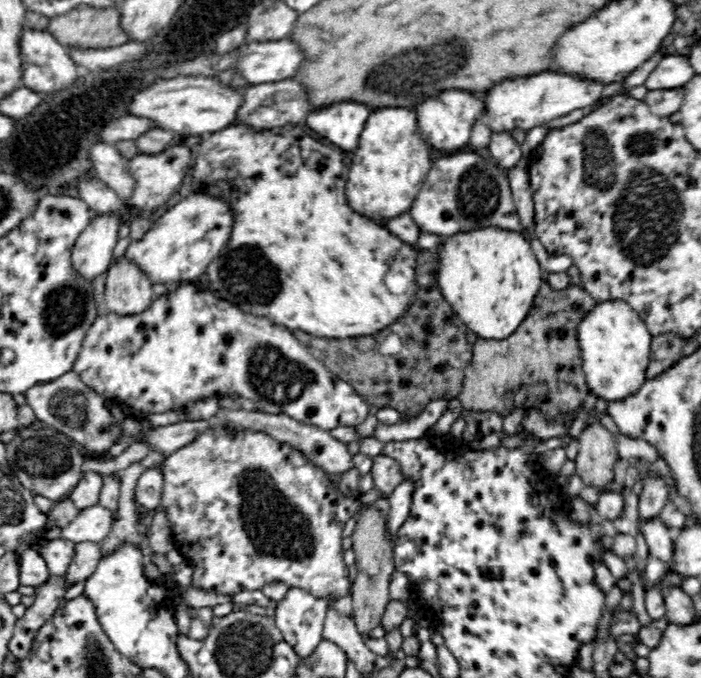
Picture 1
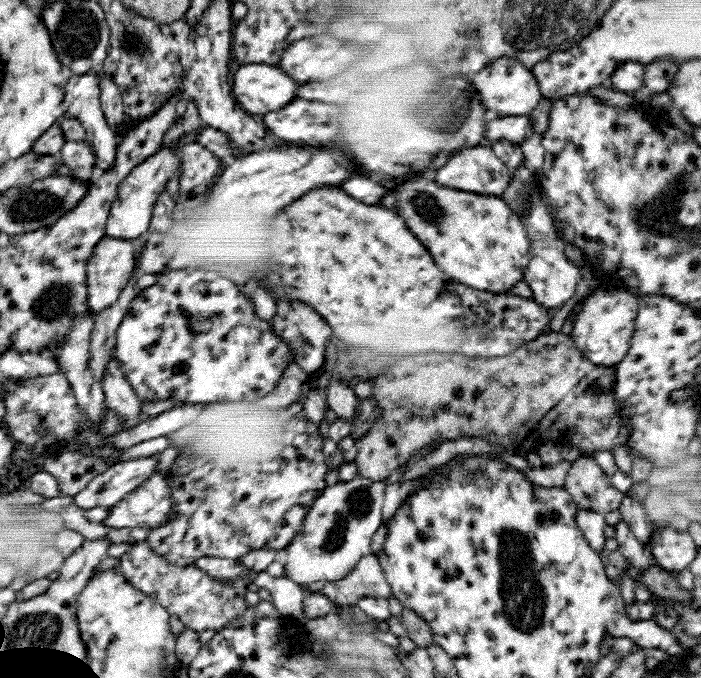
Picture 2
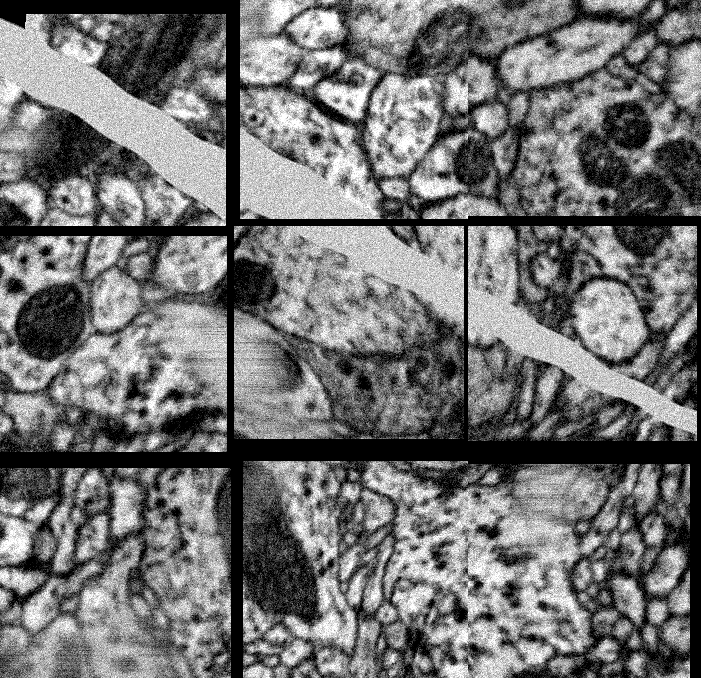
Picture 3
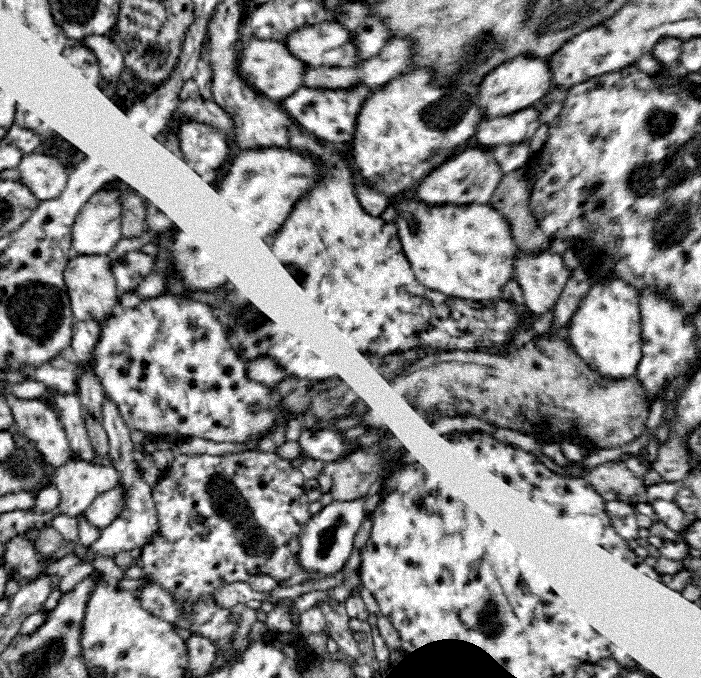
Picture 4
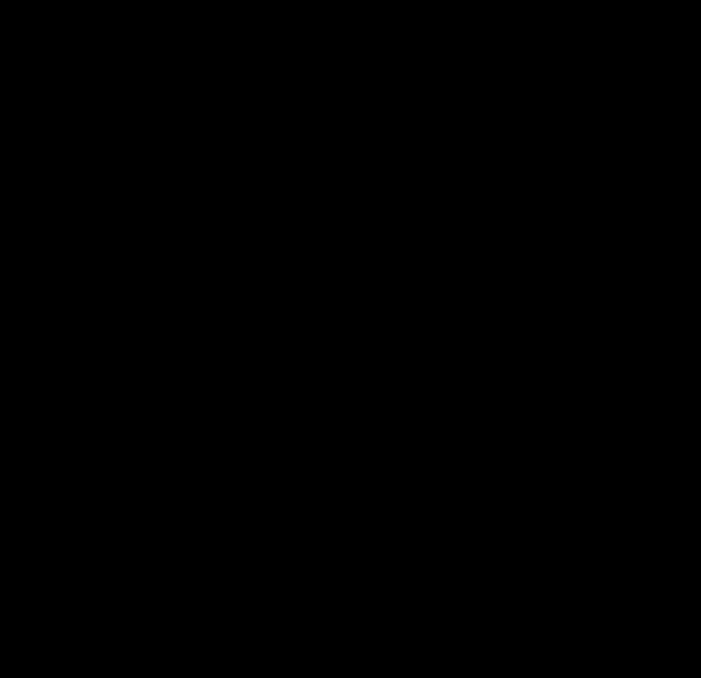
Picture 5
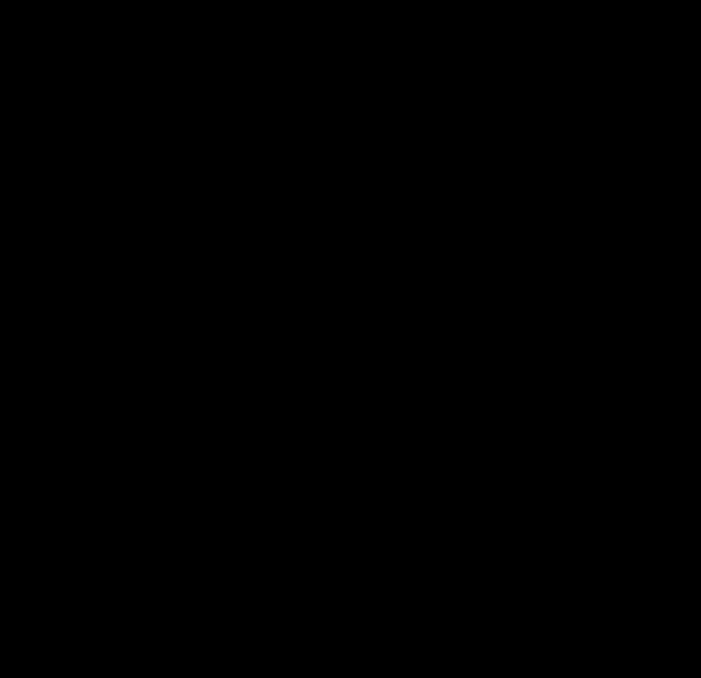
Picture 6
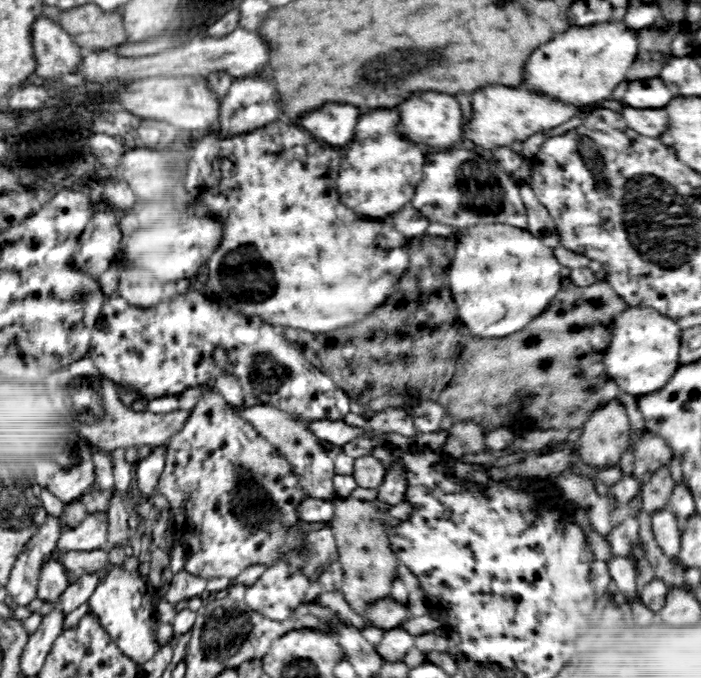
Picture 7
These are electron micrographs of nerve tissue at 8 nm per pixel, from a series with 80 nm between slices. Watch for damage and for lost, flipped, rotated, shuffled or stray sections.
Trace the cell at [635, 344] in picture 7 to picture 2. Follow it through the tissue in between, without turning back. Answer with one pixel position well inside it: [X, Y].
[604, 330]

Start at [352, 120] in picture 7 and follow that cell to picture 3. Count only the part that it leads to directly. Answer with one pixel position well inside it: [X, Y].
[348, 93]

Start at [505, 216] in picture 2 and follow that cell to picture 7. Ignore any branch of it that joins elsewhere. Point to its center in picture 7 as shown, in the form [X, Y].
[508, 280]

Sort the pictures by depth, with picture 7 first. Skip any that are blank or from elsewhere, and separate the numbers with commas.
7, 1, 3, 4, 2

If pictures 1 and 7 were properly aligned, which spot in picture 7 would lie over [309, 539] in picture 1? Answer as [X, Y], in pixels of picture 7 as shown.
[287, 525]

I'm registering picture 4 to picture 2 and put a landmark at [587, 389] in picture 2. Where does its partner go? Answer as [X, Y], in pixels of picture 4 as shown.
[600, 396]

